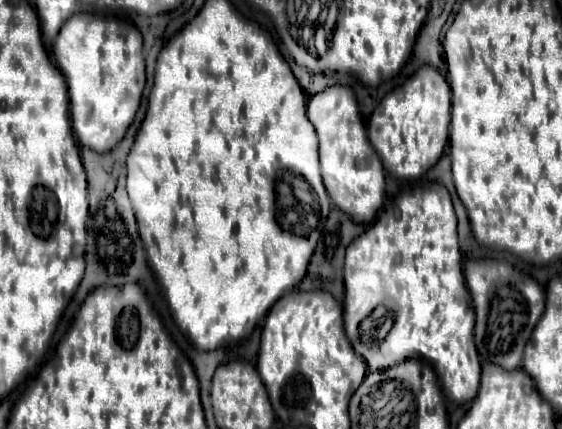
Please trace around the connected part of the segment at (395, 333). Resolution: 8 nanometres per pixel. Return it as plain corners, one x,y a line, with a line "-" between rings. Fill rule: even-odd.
441,183
409,187
397,197
395,217
391,213
385,209
371,229
347,249
343,273
347,337
371,371
387,369
409,357
425,357
437,365
437,377
449,399
471,401
479,389
481,361
473,341
475,313
463,279
451,197
-
377,305
391,307
395,323
383,341
369,347
359,339
359,325

